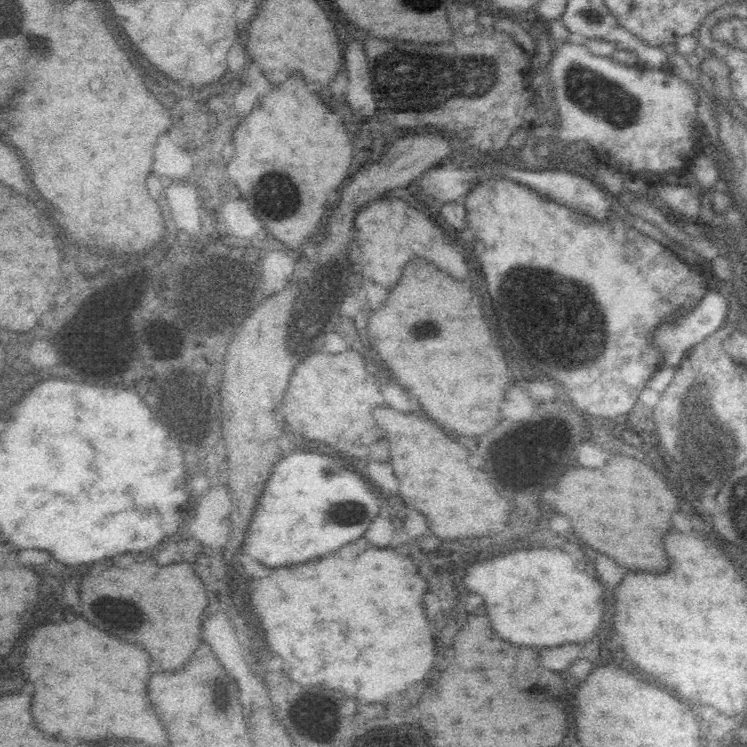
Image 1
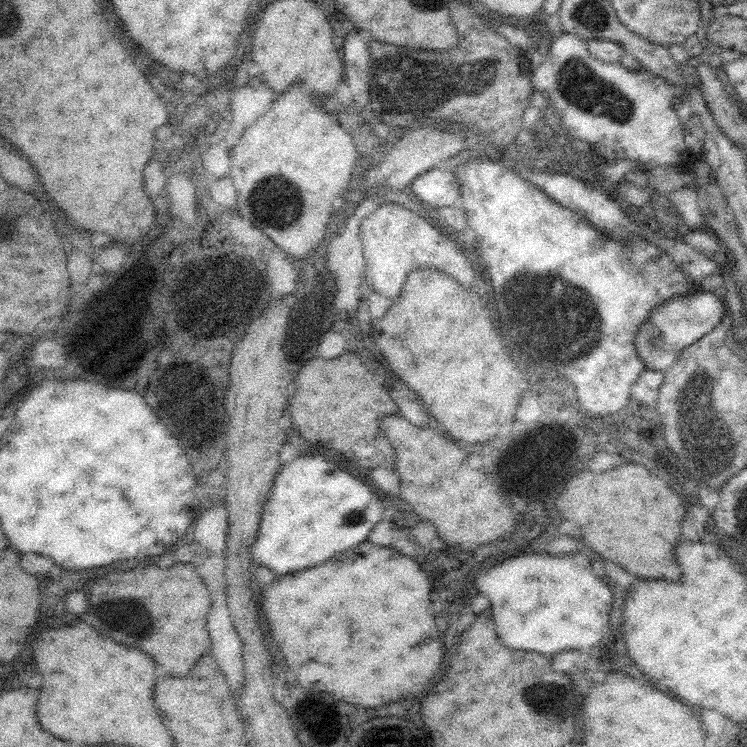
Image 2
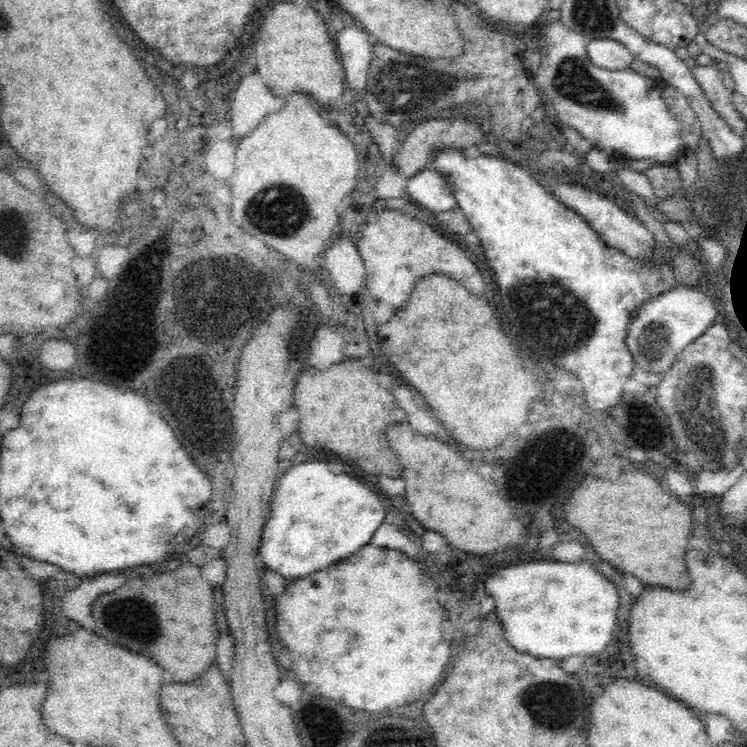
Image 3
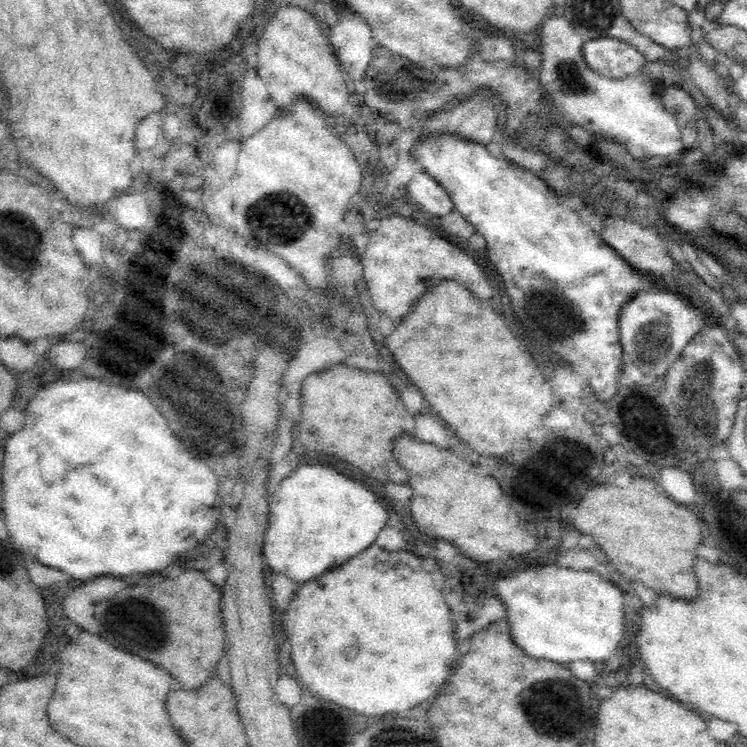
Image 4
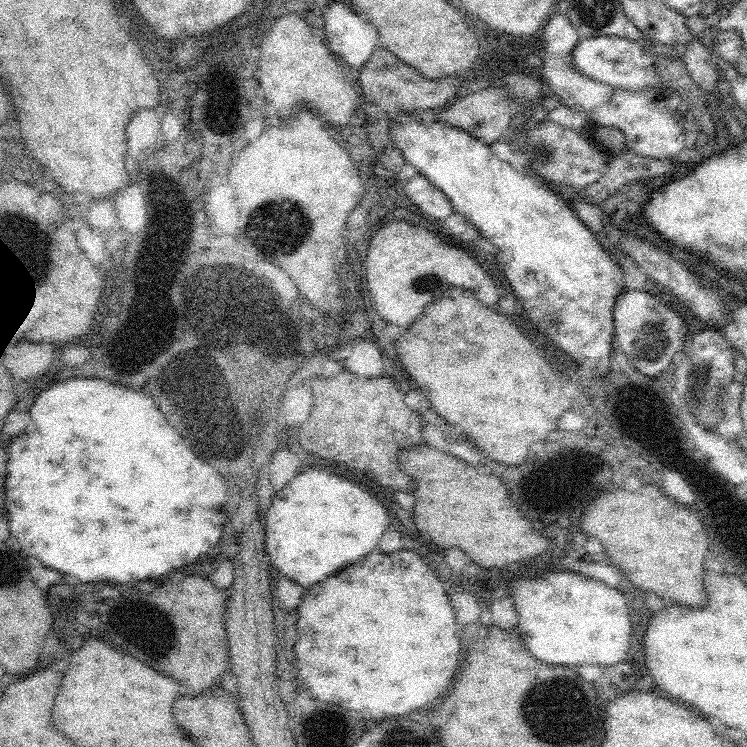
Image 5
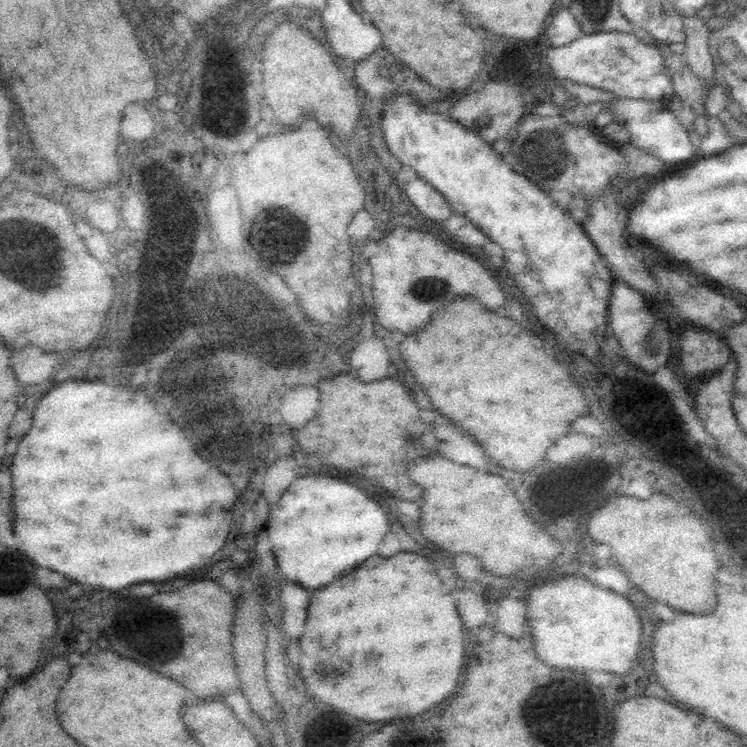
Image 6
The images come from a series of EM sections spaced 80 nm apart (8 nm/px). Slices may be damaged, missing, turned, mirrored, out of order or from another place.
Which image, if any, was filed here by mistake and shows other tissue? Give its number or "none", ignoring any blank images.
none

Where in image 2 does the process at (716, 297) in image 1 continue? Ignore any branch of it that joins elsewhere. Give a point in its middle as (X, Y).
(684, 321)

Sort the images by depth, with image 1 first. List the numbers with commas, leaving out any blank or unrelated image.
1, 2, 3, 4, 5, 6

